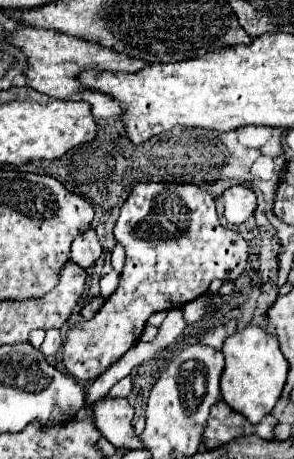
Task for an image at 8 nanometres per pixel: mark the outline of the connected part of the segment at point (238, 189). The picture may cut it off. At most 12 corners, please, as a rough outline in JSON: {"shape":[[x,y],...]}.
{"shape":[[247,186],[223,194],[229,224],[243,224],[255,214],[257,196]]}

